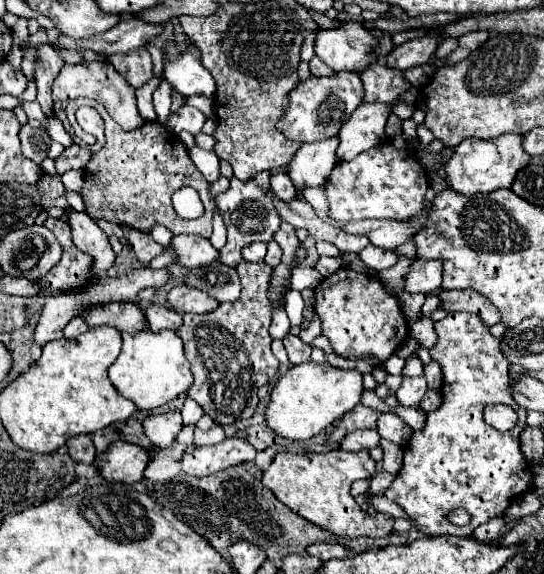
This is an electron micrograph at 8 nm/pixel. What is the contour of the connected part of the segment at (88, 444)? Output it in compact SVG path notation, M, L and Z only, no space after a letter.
M77 435L67 441L69 455L77 463L93 463L95 461L95 447L91 441L91 435Z

